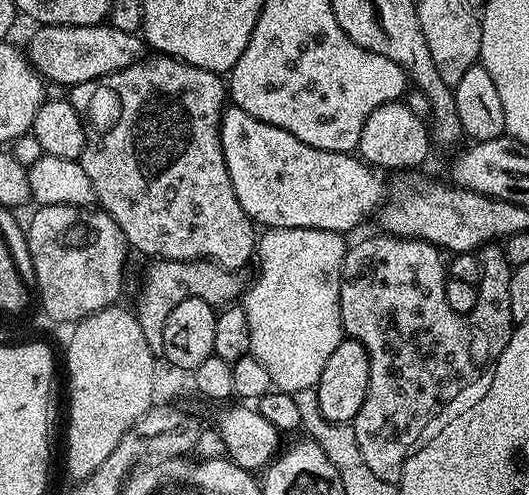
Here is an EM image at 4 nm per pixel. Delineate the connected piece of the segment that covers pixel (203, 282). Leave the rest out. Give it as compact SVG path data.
M156 260L151 263L148 275L144 278L144 291L134 305L134 313L138 324L142 324L142 333L146 336L146 344L150 344L150 352L159 355L164 348L164 329L166 316L182 304L187 298L201 298L214 308L223 308L235 303L243 295L246 282L235 270L223 270L212 262L169 262Z

